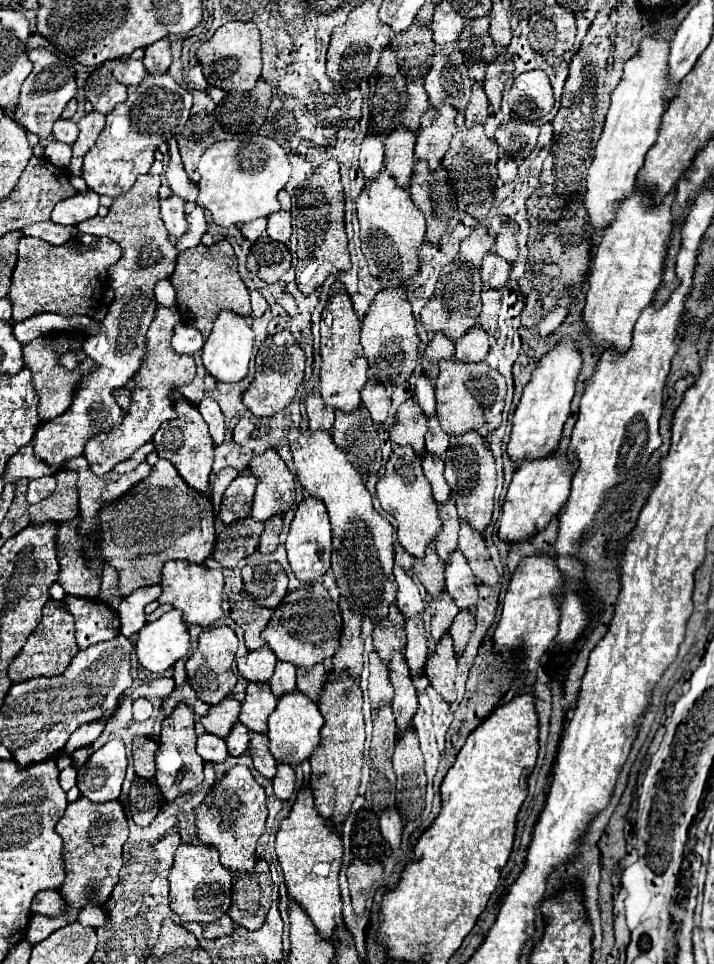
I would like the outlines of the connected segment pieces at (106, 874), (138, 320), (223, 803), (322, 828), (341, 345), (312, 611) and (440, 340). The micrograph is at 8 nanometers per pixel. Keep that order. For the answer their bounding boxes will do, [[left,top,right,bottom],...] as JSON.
[[27,797,129,945],[33,175,177,469],[197,765,267,871],[275,789,343,939],[321,283,367,413],[261,583,341,669],[423,333,455,379]]

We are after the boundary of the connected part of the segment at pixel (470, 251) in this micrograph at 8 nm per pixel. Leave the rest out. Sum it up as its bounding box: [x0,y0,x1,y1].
[453,229,495,269]

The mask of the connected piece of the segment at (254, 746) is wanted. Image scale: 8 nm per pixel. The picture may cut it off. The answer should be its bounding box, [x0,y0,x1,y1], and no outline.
[249,733,277,779]

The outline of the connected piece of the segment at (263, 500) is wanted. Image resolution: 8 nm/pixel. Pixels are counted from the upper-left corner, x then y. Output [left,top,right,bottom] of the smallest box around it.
[249,449,295,521]

